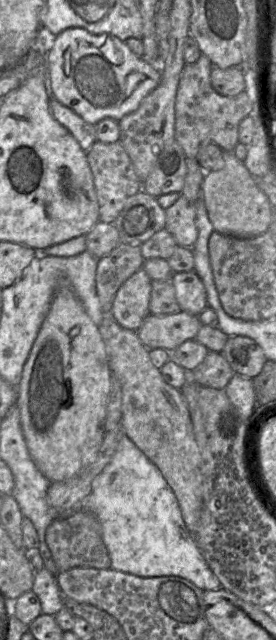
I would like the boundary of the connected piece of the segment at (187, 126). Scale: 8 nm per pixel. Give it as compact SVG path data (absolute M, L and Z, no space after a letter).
M201 54L199 59L186 64L180 76L175 101L175 140L188 159L196 158L202 145L214 143L223 151L233 151L239 144L238 127L252 111L248 94L242 91L236 96L223 96L211 85L210 74L213 64Z

